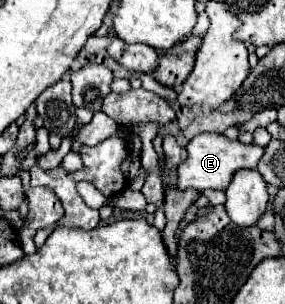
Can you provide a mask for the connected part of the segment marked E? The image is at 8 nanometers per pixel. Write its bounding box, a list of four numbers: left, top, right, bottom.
[177,134,265,192]

